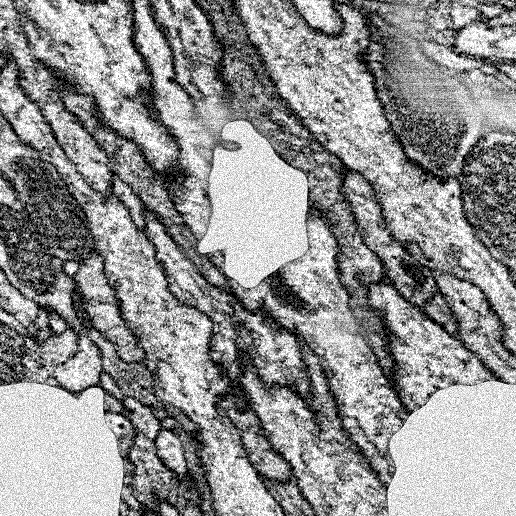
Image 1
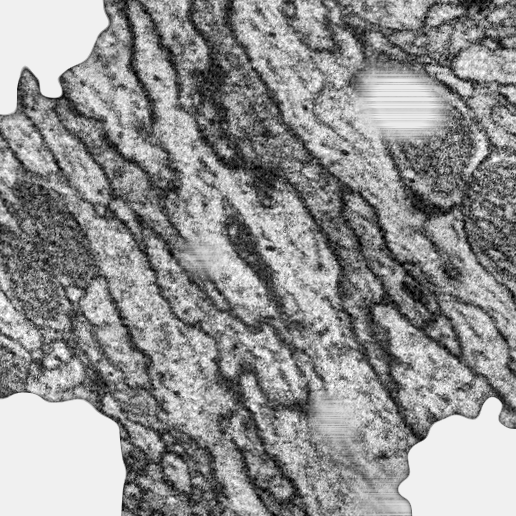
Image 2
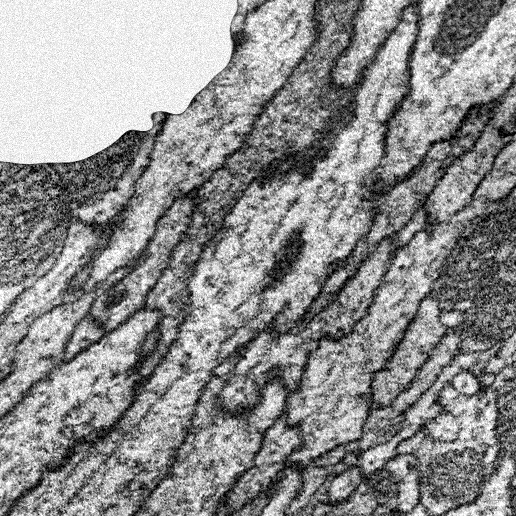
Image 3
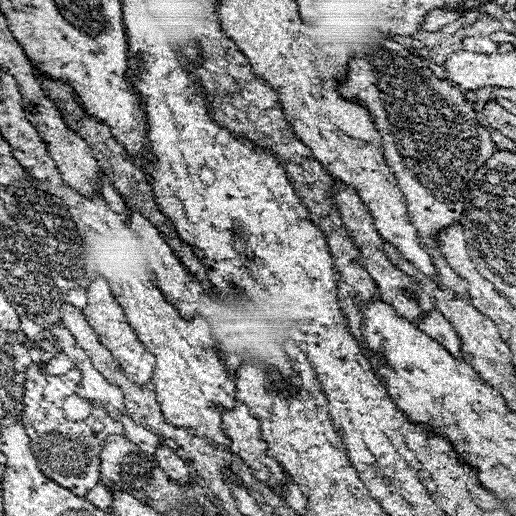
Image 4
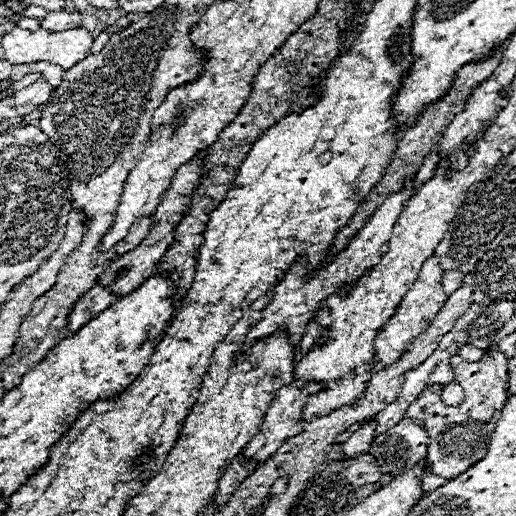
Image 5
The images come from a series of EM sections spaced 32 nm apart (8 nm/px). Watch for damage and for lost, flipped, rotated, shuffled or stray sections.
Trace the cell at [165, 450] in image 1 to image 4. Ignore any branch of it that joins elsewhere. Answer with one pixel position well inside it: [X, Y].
[168, 461]

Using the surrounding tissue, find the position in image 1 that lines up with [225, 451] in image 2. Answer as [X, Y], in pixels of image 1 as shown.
[219, 425]

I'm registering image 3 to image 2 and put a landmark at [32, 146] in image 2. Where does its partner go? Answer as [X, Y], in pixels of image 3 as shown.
[502, 173]

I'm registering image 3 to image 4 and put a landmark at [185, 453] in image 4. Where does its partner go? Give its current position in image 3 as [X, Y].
[334, 467]

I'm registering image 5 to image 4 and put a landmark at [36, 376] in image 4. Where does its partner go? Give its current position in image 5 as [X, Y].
[493, 362]

